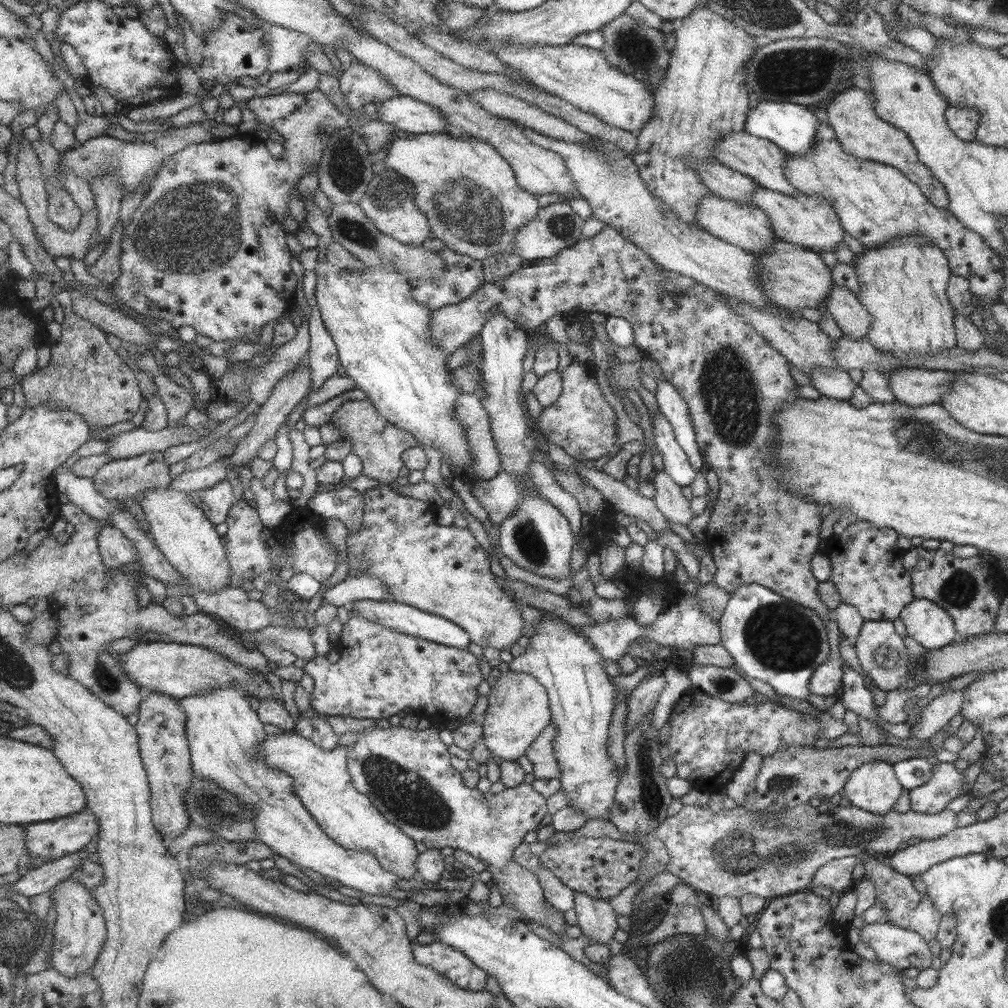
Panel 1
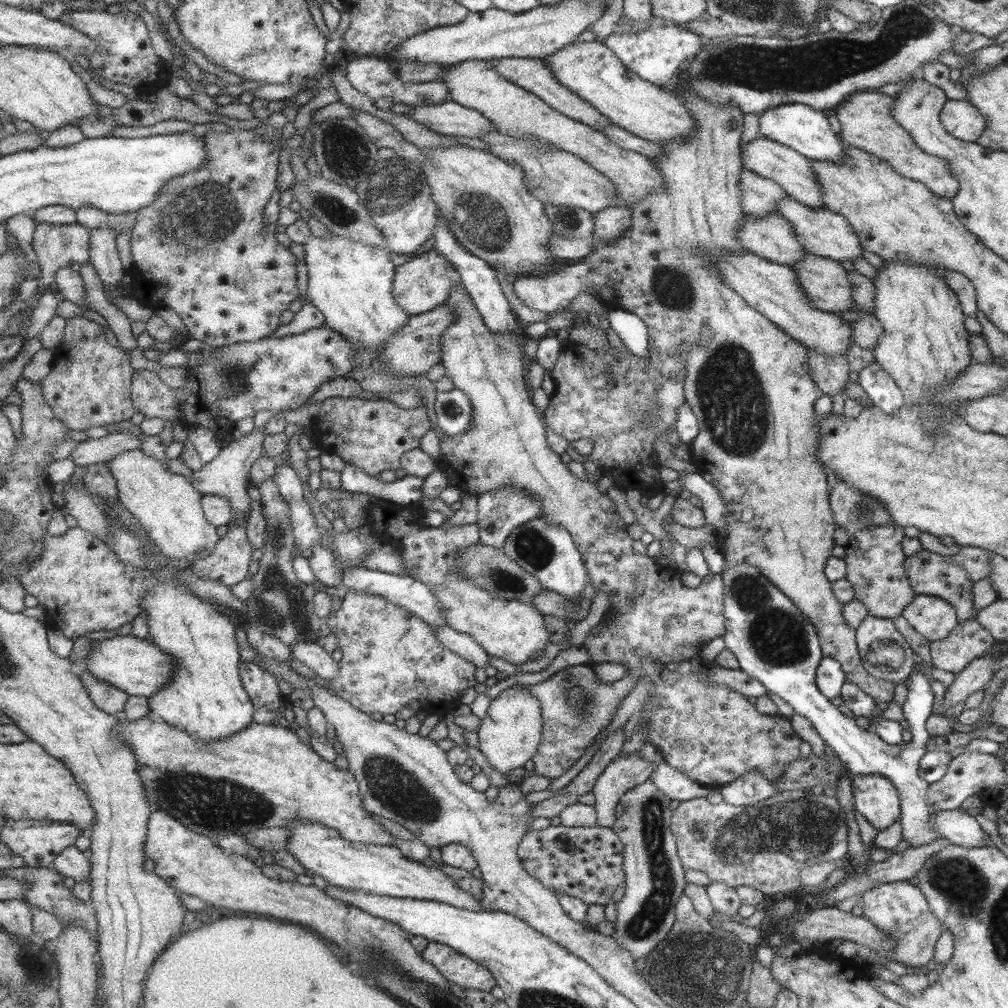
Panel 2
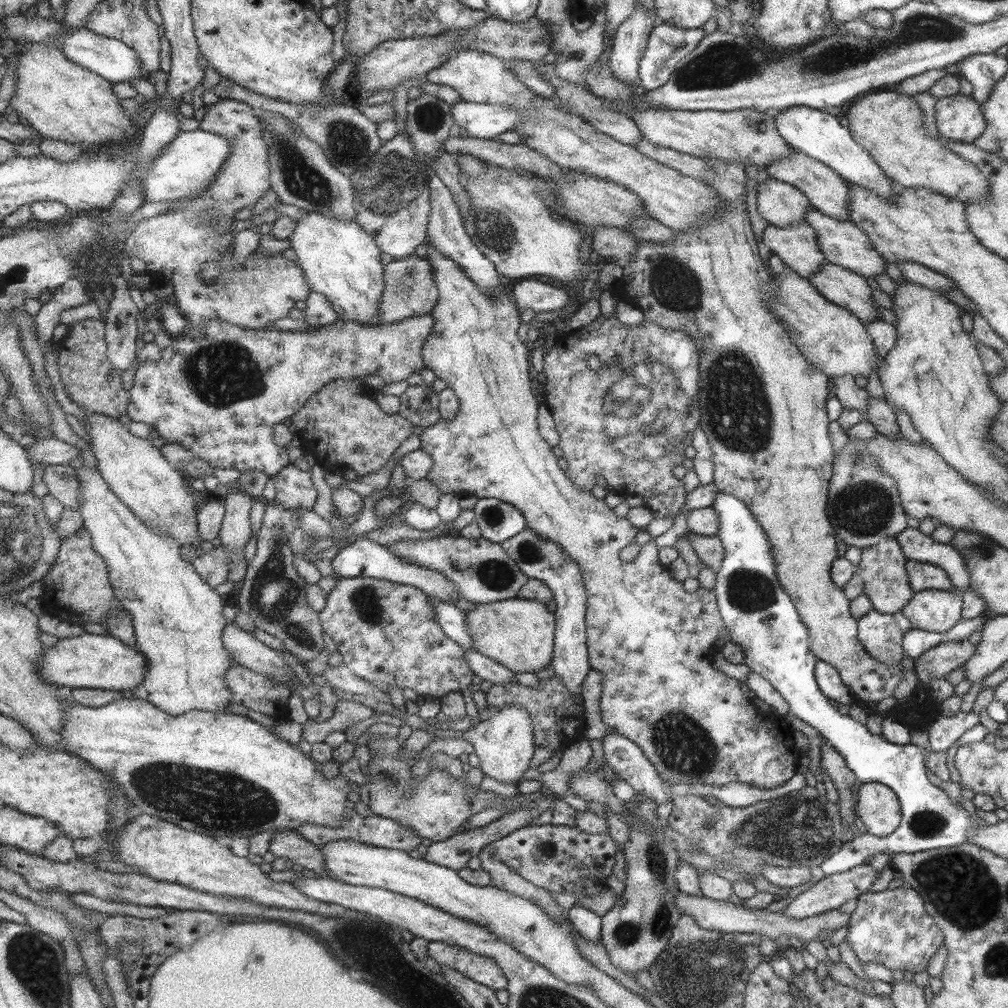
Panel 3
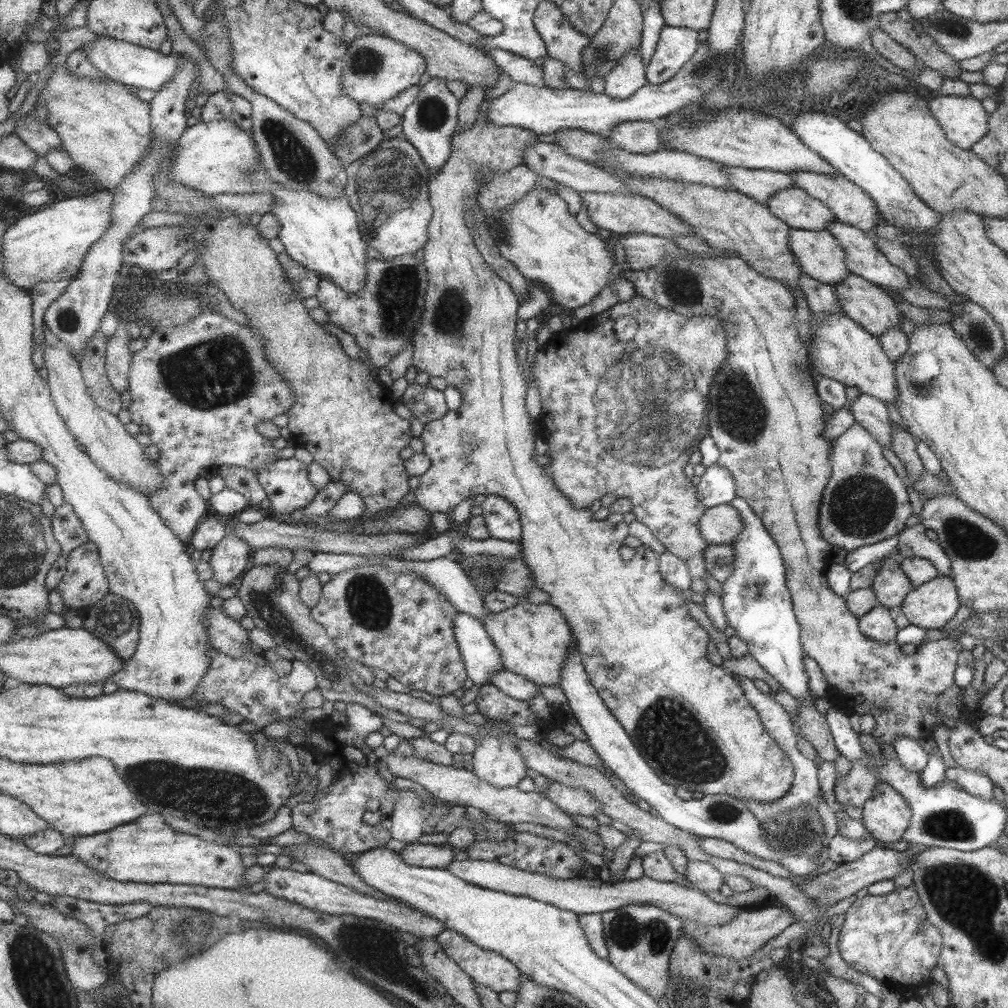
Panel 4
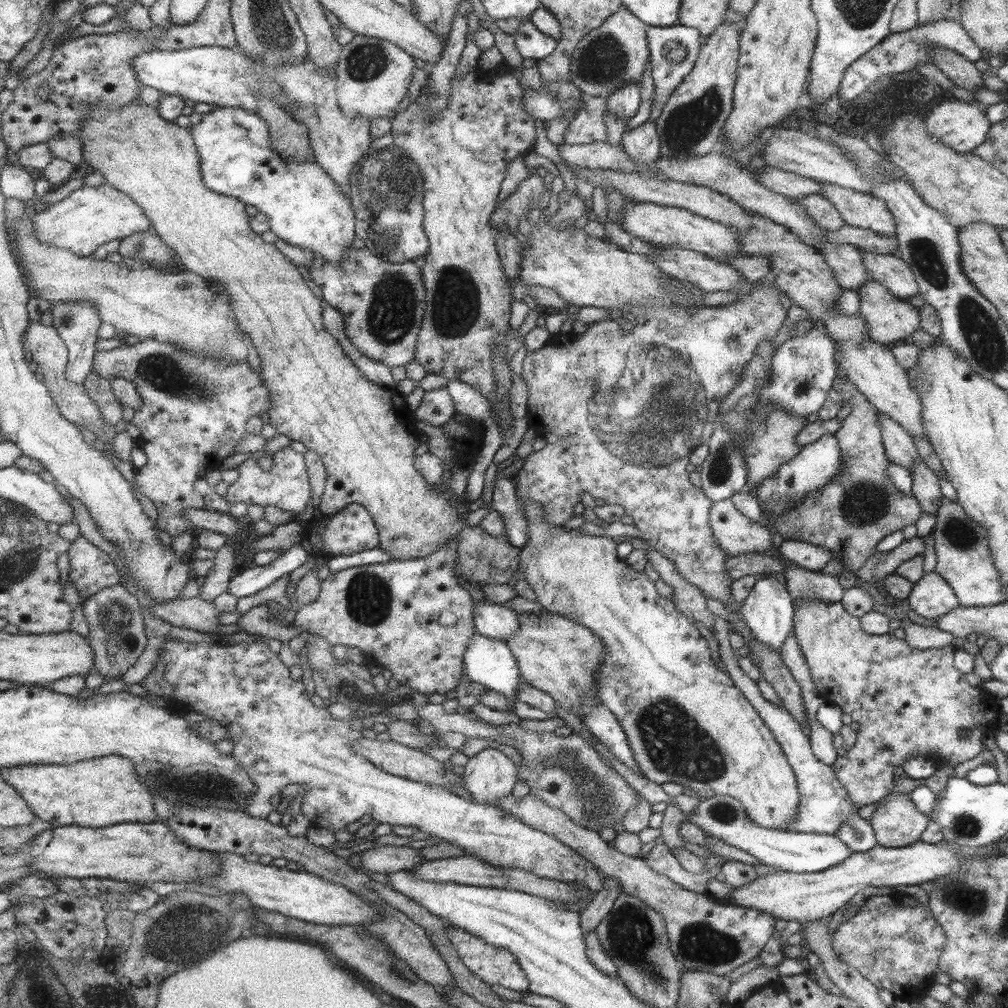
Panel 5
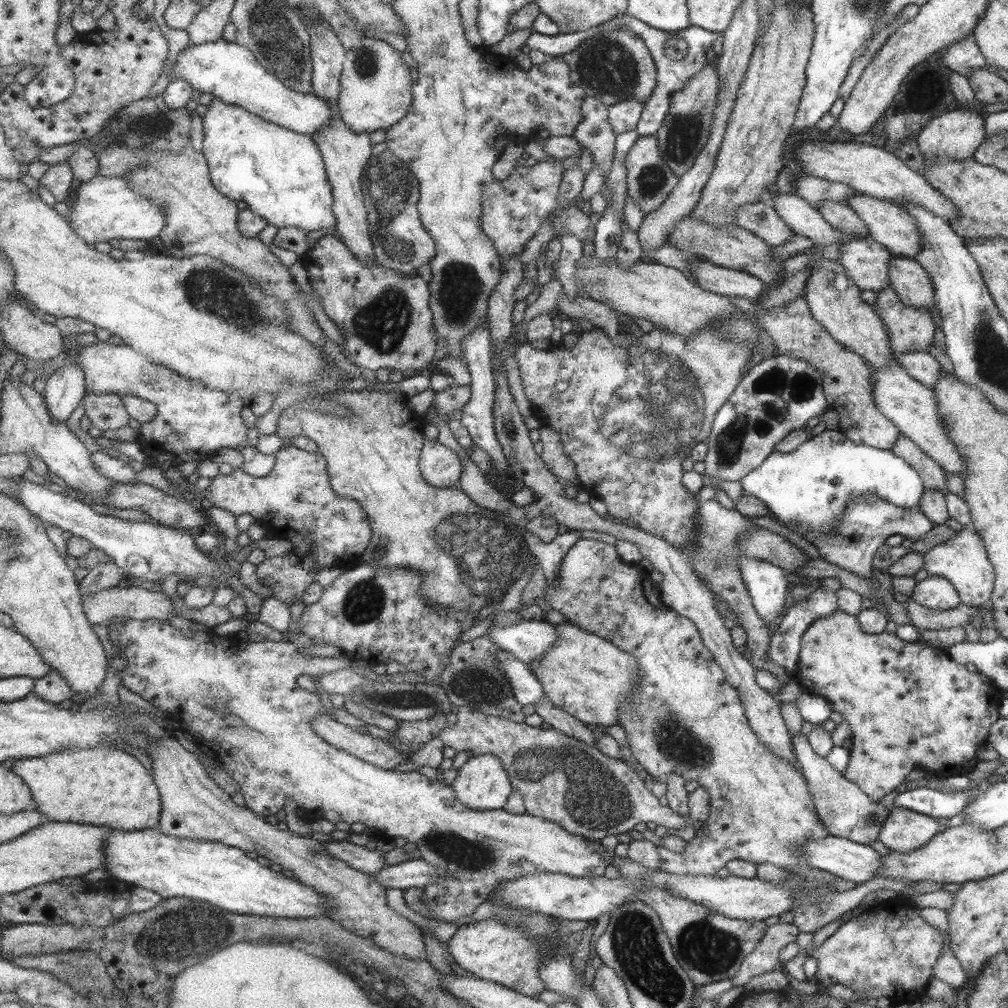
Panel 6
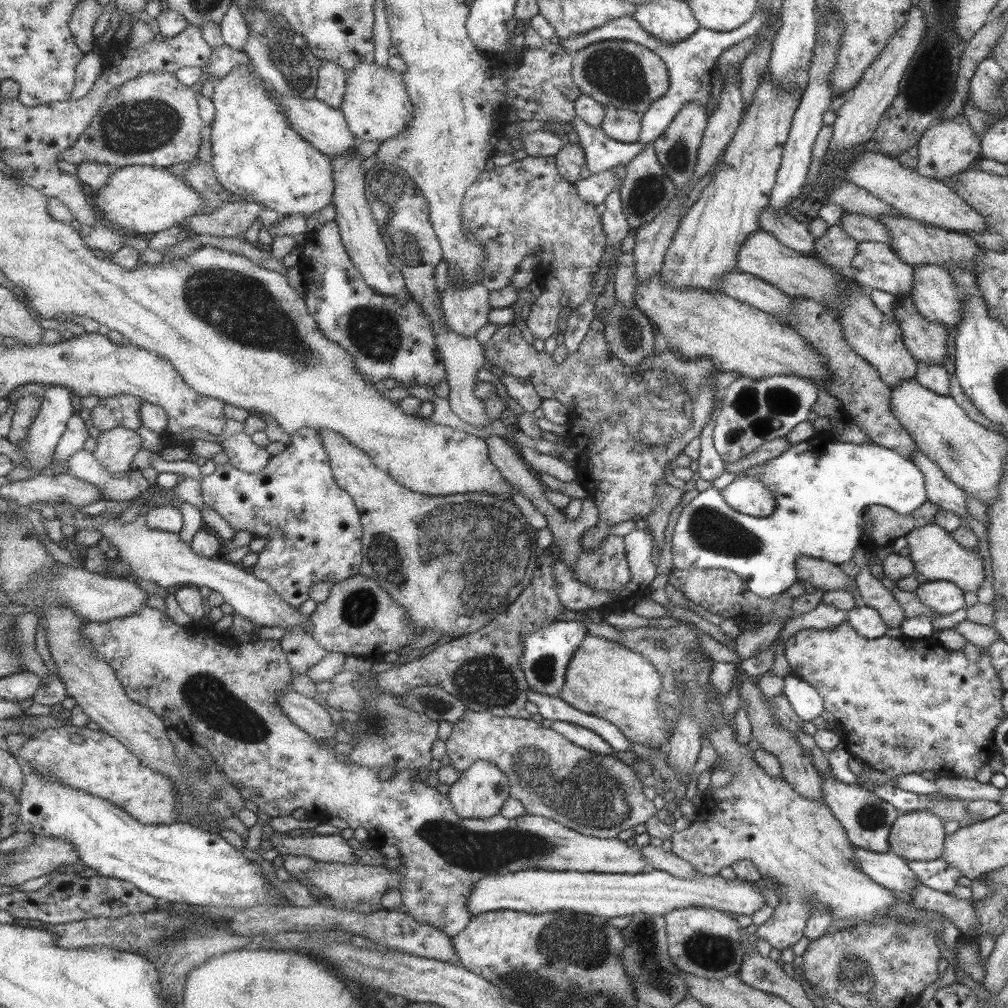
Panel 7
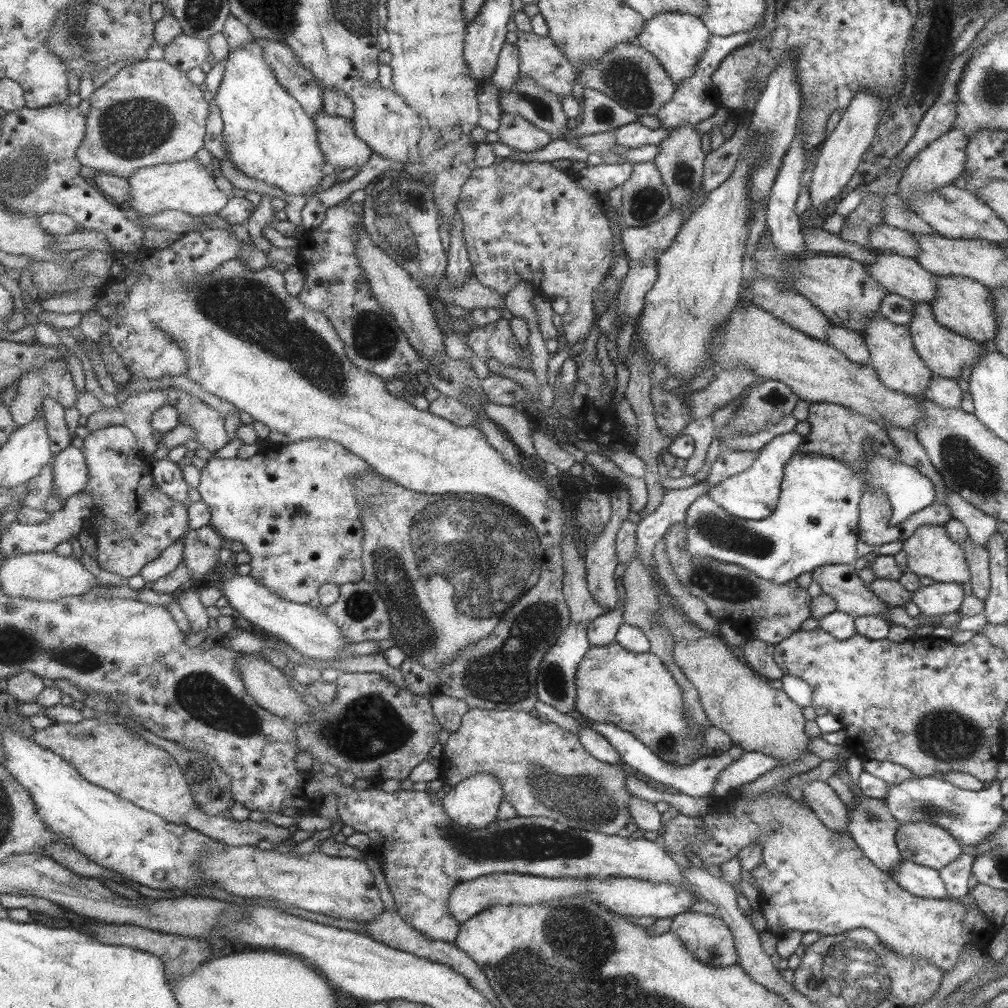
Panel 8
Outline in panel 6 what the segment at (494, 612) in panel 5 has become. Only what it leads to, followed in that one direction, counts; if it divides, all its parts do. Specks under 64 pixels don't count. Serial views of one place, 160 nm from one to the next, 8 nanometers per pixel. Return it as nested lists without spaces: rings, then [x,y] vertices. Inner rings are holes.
[[[524,620],[503,625],[502,627],[496,627],[493,625],[488,630],[488,636],[490,640],[494,641],[501,651],[507,651],[511,653],[517,660],[523,662],[528,666],[530,670],[530,664],[534,663],[535,659],[538,659],[546,650],[549,645],[555,640],[554,625],[549,624],[545,620],[535,621],[535,620]]]

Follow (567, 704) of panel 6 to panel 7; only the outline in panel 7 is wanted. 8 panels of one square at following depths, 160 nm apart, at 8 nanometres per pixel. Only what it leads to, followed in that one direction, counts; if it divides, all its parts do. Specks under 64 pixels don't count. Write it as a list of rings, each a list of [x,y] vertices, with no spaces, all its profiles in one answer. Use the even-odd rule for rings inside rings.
[[[585,635],[575,649],[566,666],[565,680],[559,699],[579,712],[601,718],[614,724],[628,742],[638,742],[648,748],[665,746],[671,736],[666,721],[658,711],[658,696],[662,691],[662,679],[654,665],[645,656],[625,648],[616,640],[610,641],[597,636]]]

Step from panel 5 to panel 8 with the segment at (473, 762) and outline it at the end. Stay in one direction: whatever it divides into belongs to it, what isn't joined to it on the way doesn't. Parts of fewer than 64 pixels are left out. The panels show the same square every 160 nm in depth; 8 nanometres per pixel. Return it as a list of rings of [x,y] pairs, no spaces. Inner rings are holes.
[[[478,772],[454,784],[442,798],[442,805],[451,822],[465,829],[480,829],[497,820],[503,798],[500,780]]]

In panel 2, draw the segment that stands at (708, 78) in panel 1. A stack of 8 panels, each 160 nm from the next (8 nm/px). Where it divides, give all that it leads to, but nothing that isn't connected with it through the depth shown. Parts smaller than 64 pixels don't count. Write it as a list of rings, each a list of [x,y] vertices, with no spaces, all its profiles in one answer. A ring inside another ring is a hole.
[[[677,90],[677,96],[680,103],[690,113],[692,118],[692,131],[686,134],[686,137],[677,139],[676,141],[667,141],[660,143],[660,156],[657,155],[651,159],[654,163],[654,169],[660,172],[662,176],[662,185],[656,189],[651,189],[638,205],[631,210],[631,220],[628,227],[618,236],[615,243],[595,243],[592,251],[580,259],[573,260],[572,264],[563,266],[555,272],[549,270],[549,274],[539,276],[539,278],[517,278],[513,282],[513,292],[515,296],[533,310],[551,314],[555,310],[564,310],[567,304],[573,300],[578,294],[590,294],[597,301],[607,307],[608,311],[620,311],[634,317],[635,322],[646,326],[647,338],[649,341],[649,350],[658,354],[658,356],[678,356],[683,361],[683,398],[689,405],[692,413],[696,418],[699,432],[694,440],[689,444],[691,453],[691,463],[697,468],[698,472],[709,474],[712,480],[712,486],[717,490],[724,506],[724,527],[715,532],[717,546],[721,550],[721,555],[725,559],[723,569],[731,569],[731,567],[739,567],[739,565],[749,565],[755,567],[759,574],[766,578],[775,588],[778,588],[798,609],[799,612],[806,616],[806,619],[818,631],[818,639],[820,640],[820,648],[823,656],[833,657],[839,662],[841,670],[844,674],[844,680],[857,685],[861,692],[865,692],[867,696],[873,698],[873,702],[889,703],[893,700],[894,686],[893,682],[880,681],[871,676],[870,673],[862,667],[862,659],[858,655],[857,637],[855,629],[851,629],[842,617],[842,604],[836,599],[831,590],[831,582],[826,579],[823,572],[829,556],[831,556],[831,548],[835,546],[833,543],[833,530],[837,527],[834,523],[833,512],[830,508],[829,495],[827,494],[827,482],[825,482],[826,472],[821,463],[817,464],[815,459],[815,450],[817,450],[817,419],[815,419],[814,400],[820,395],[817,385],[811,380],[810,373],[806,369],[806,352],[805,347],[795,341],[782,329],[779,329],[770,320],[767,320],[762,313],[751,308],[738,295],[733,292],[726,284],[718,279],[716,270],[710,266],[712,263],[713,249],[729,249],[743,250],[735,238],[738,226],[743,222],[746,214],[743,214],[742,205],[740,204],[740,190],[738,189],[738,176],[741,172],[742,160],[739,160],[739,138],[741,138],[741,109],[733,103],[712,103],[711,100],[701,99],[699,95],[691,91]]]

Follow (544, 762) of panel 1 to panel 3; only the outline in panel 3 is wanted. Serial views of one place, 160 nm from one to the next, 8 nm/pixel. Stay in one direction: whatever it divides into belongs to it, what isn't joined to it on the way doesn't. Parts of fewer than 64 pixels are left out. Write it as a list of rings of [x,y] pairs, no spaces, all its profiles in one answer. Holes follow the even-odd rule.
[[[428,239],[425,244],[427,245],[427,254],[424,258],[430,261],[432,276],[438,287],[438,300],[436,306],[429,312],[434,319],[434,326],[423,346],[424,366],[437,378],[445,382],[446,388],[450,388],[455,393],[459,403],[459,411],[453,420],[439,420],[433,427],[429,426],[423,429],[419,436],[420,450],[425,452],[432,460],[432,466],[425,480],[435,484],[440,496],[443,496],[443,494],[454,494],[458,497],[469,495],[477,499],[495,498],[510,503],[521,511],[527,528],[533,529],[540,537],[550,540],[549,542],[555,542],[563,550],[563,554],[567,554],[575,564],[579,565],[582,570],[584,587],[588,594],[586,652],[589,656],[590,668],[602,674],[599,700],[600,719],[627,740],[634,741],[642,749],[650,763],[654,765],[661,779],[673,784],[706,784],[713,786],[739,781],[762,789],[772,789],[786,783],[792,776],[795,776],[795,773],[799,772],[799,758],[801,756],[799,744],[795,744],[795,732],[791,729],[791,724],[784,722],[783,717],[772,718],[767,712],[760,710],[759,707],[755,706],[754,700],[752,700],[753,696],[745,689],[743,680],[736,680],[735,676],[727,676],[721,673],[719,668],[715,668],[715,655],[719,652],[716,644],[719,644],[719,638],[728,634],[726,625],[723,624],[718,611],[716,594],[711,589],[707,590],[701,586],[691,592],[691,588],[687,588],[687,584],[683,584],[683,581],[676,581],[671,568],[667,564],[659,562],[659,544],[655,544],[653,539],[645,545],[642,556],[636,561],[627,563],[627,560],[623,560],[623,556],[619,556],[619,552],[623,552],[623,548],[627,548],[627,545],[634,542],[635,536],[639,536],[641,529],[631,526],[627,520],[627,515],[619,516],[619,512],[615,512],[615,508],[611,508],[611,504],[607,504],[607,500],[600,500],[599,496],[595,496],[595,492],[591,492],[592,488],[579,490],[575,484],[571,484],[571,481],[567,480],[566,474],[557,465],[557,459],[553,456],[550,445],[543,440],[542,436],[539,436],[538,427],[535,424],[535,416],[538,416],[537,400],[531,394],[529,360],[527,360],[527,352],[525,352],[527,348],[517,338],[517,328],[519,328],[521,322],[519,322],[519,314],[515,312],[513,302],[507,300],[503,287],[498,292],[494,292],[492,296],[486,296],[478,289],[478,285],[475,285],[469,279],[469,276],[466,276],[462,268],[458,267],[456,262],[449,260],[432,246],[428,246]],[[557,676],[549,679],[538,680],[534,688],[521,685],[516,680],[510,683],[497,683],[485,686],[485,702],[491,712],[500,709],[509,703],[518,704],[523,707],[532,720],[532,728],[534,729],[534,740],[538,748],[547,748],[551,755],[562,752],[566,744],[570,741],[569,737],[575,730],[579,730],[579,725],[583,723],[584,707],[582,699],[570,694]]]

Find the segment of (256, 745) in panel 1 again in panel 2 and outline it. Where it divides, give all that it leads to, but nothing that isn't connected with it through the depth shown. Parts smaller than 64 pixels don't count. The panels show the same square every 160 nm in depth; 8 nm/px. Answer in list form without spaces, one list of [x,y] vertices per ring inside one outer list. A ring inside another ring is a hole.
[[[176,580],[160,582],[152,586],[142,600],[143,609],[148,612],[150,618],[148,640],[173,655],[178,666],[174,679],[161,688],[155,697],[148,700],[151,713],[171,726],[186,730],[195,740],[204,740],[204,742],[230,738],[249,728],[254,723],[256,706],[251,702],[242,681],[242,662],[239,644],[235,638],[235,624],[221,613],[217,604],[199,598]],[[301,819],[300,821],[293,821],[289,826],[287,826],[288,831],[290,832],[287,843],[288,851],[290,854],[293,854],[303,866],[306,866],[307,869],[311,870],[313,874],[317,874],[317,876],[321,876],[325,882],[328,882],[329,885],[333,887],[339,887],[341,889],[347,889],[347,891],[363,891],[363,893],[371,893],[371,894],[381,894],[386,895],[387,897],[397,898],[397,899],[413,899],[413,900],[433,900],[435,902],[441,902],[442,904],[449,904],[454,906],[454,908],[461,908],[463,910],[470,910],[470,912],[495,912],[495,911],[485,911],[483,909],[483,903],[481,903],[481,898],[473,897],[473,894],[463,893],[459,886],[455,883],[455,881],[449,878],[445,873],[442,873],[441,870],[432,869],[425,867],[418,861],[413,861],[408,857],[404,857],[403,853],[395,848],[393,845],[383,846],[383,845],[375,845],[375,844],[365,844],[359,842],[351,842],[341,838],[341,835],[334,828],[327,828],[325,825],[321,823],[314,823],[313,821],[304,821]]]

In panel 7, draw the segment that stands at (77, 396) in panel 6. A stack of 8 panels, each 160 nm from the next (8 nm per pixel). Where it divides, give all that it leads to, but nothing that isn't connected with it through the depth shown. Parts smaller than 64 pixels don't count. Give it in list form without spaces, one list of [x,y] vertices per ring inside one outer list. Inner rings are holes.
[[[55,385],[45,390],[42,409],[39,410],[35,423],[29,429],[29,437],[18,446],[21,452],[25,452],[25,463],[21,466],[31,470],[35,475],[43,473],[45,467],[52,466],[56,449],[67,431],[68,423],[77,414],[73,408],[73,399],[72,390],[69,387]]]

